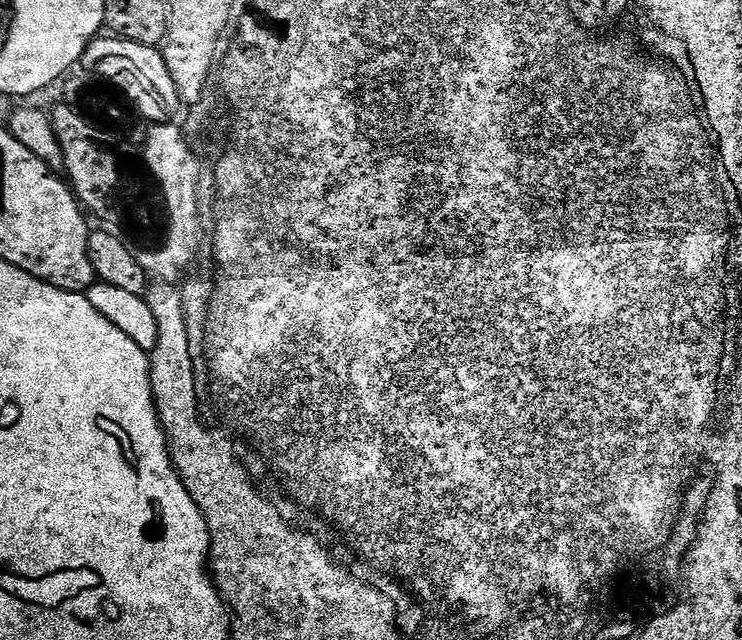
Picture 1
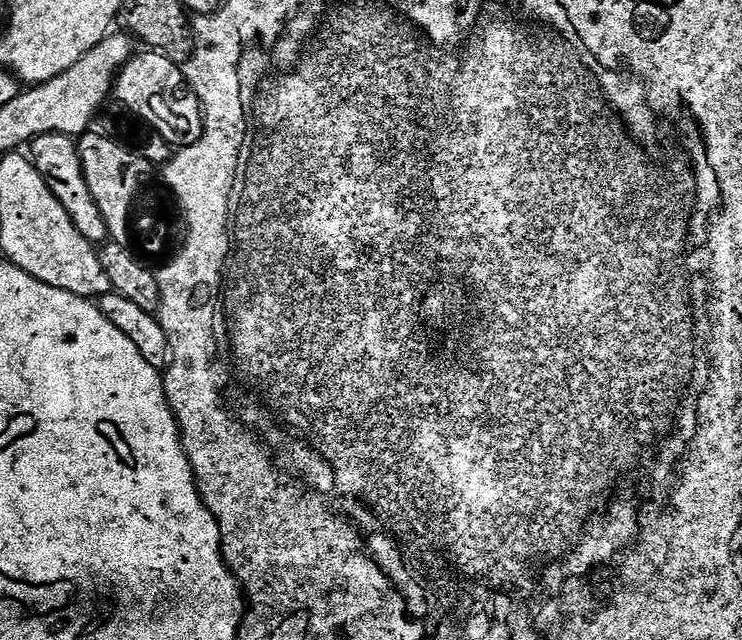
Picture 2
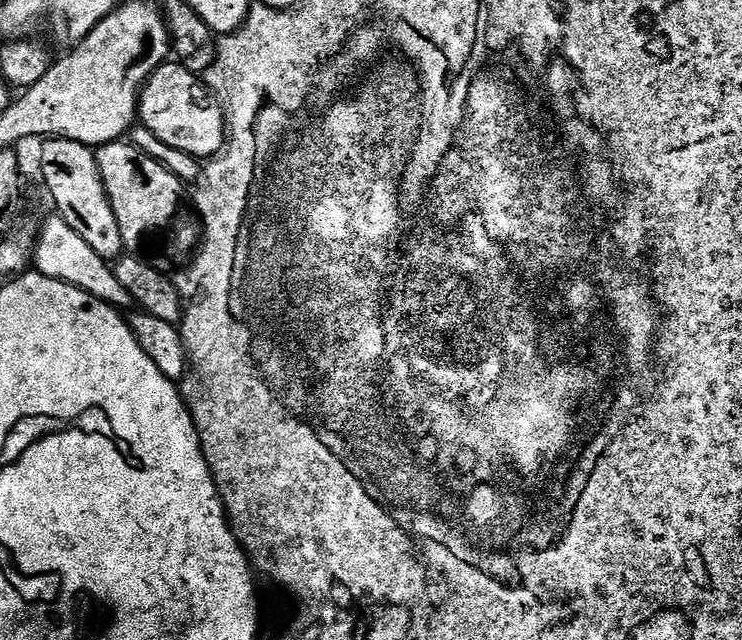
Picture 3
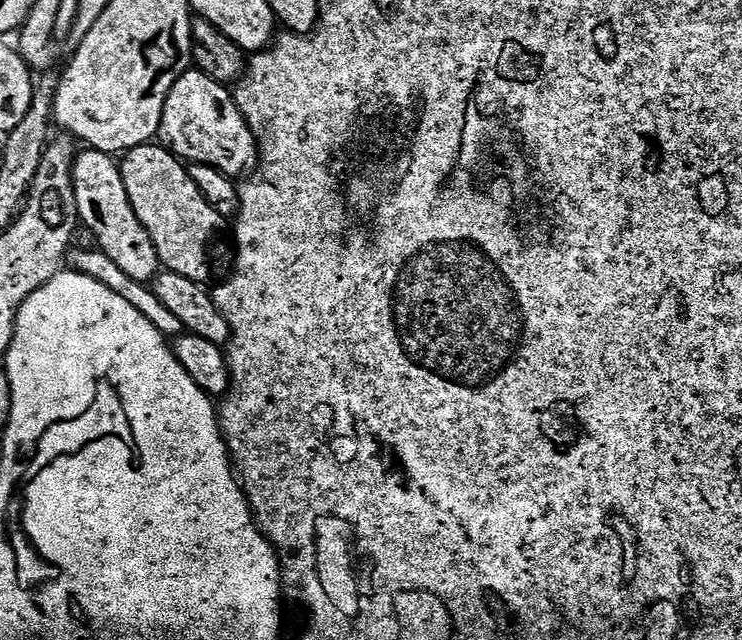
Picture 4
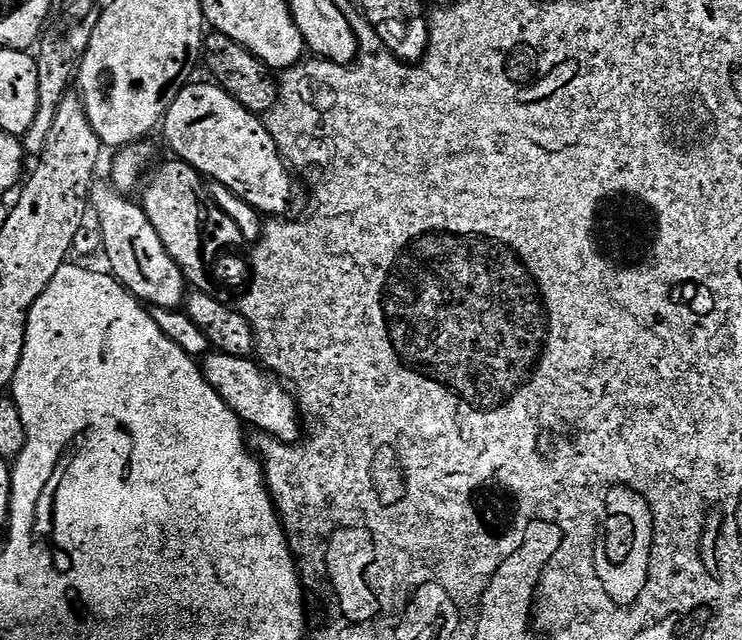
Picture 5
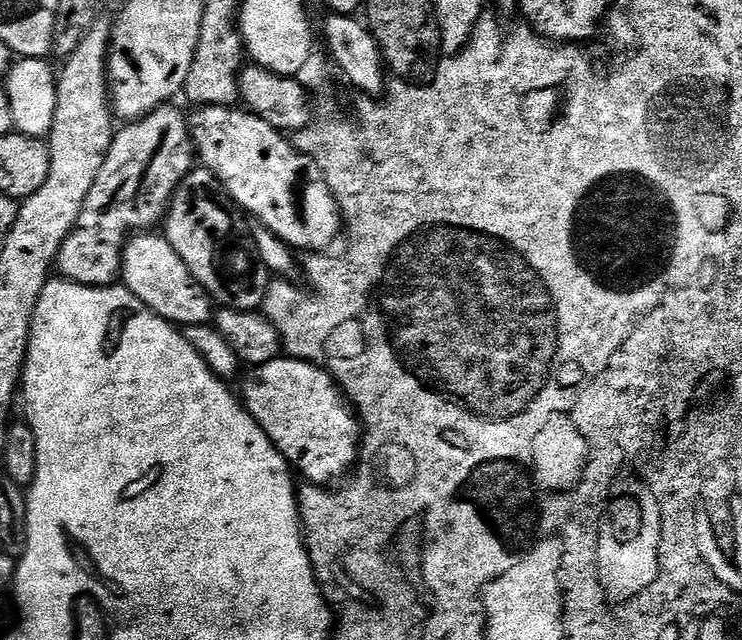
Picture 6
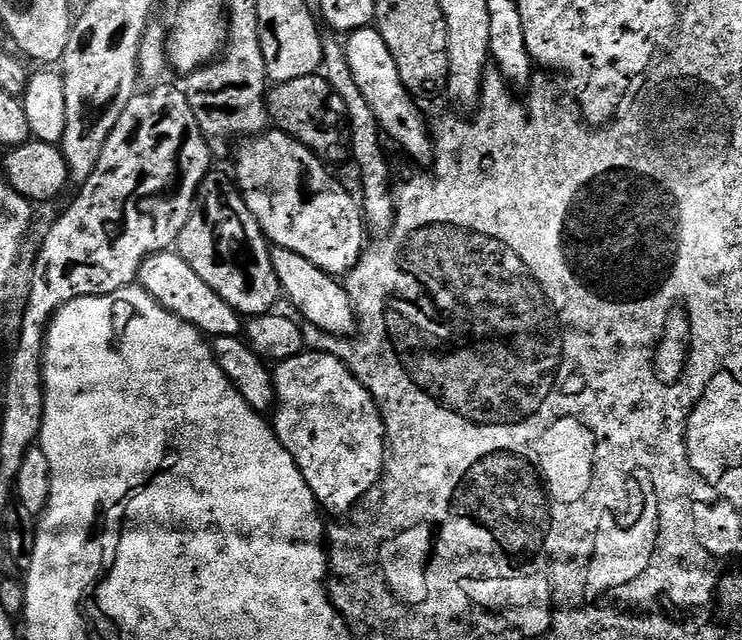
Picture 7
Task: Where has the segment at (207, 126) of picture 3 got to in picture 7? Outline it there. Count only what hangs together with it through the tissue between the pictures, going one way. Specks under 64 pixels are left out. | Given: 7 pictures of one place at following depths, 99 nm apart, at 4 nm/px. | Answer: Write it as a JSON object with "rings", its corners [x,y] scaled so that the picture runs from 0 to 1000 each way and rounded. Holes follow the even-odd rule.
{"rings":[[[361,203],[336,217],[318,244],[315,280],[323,289],[332,322],[353,353],[357,369],[371,386],[396,391],[407,403],[418,403],[423,416],[454,434],[468,433],[493,386],[493,352],[481,308],[473,306],[450,277],[442,270],[443,258],[412,227],[376,203]]]}

